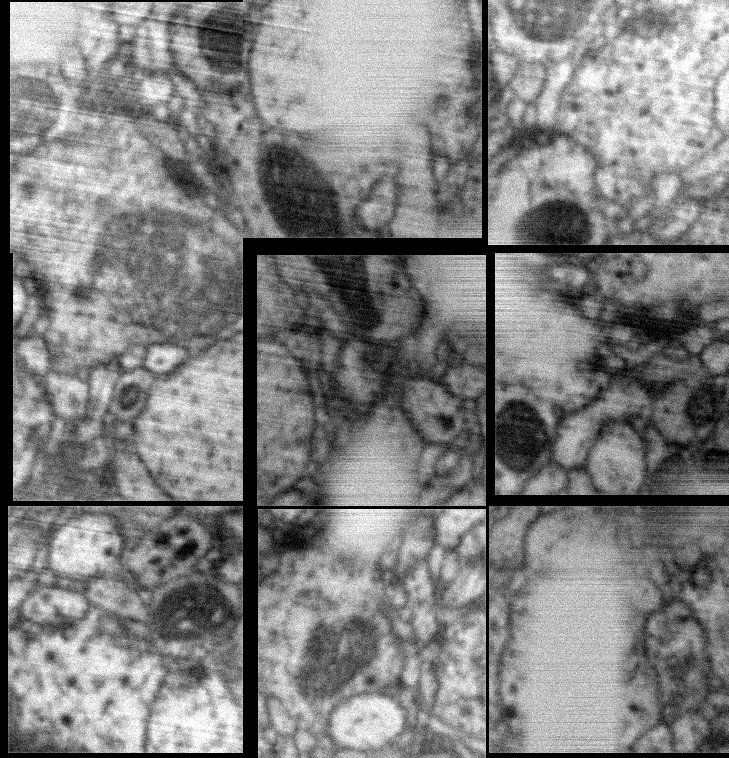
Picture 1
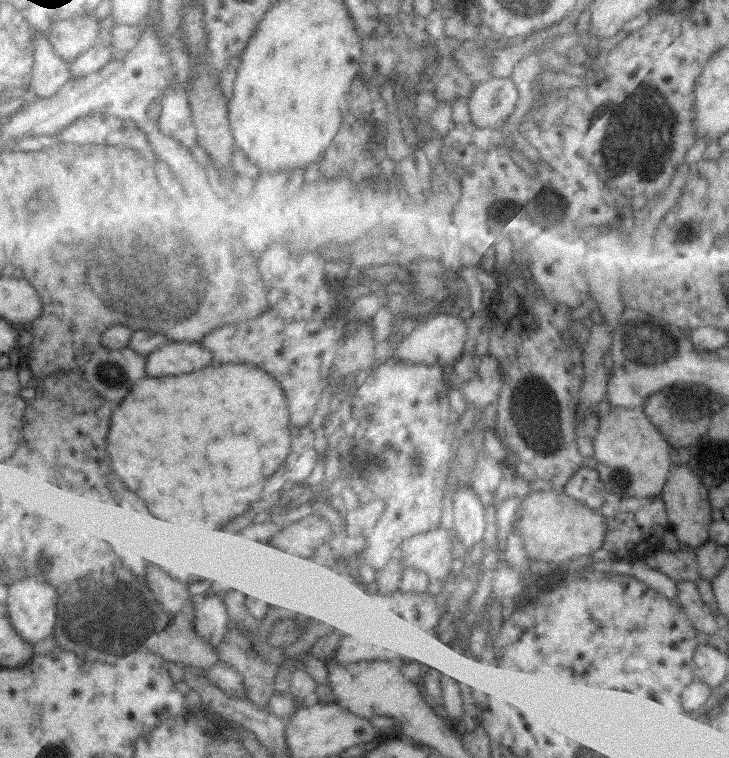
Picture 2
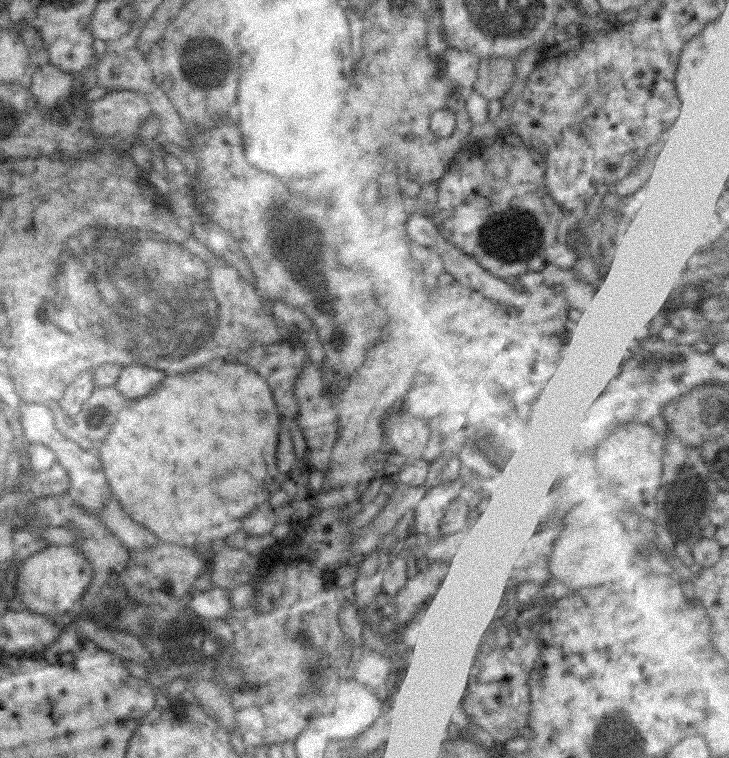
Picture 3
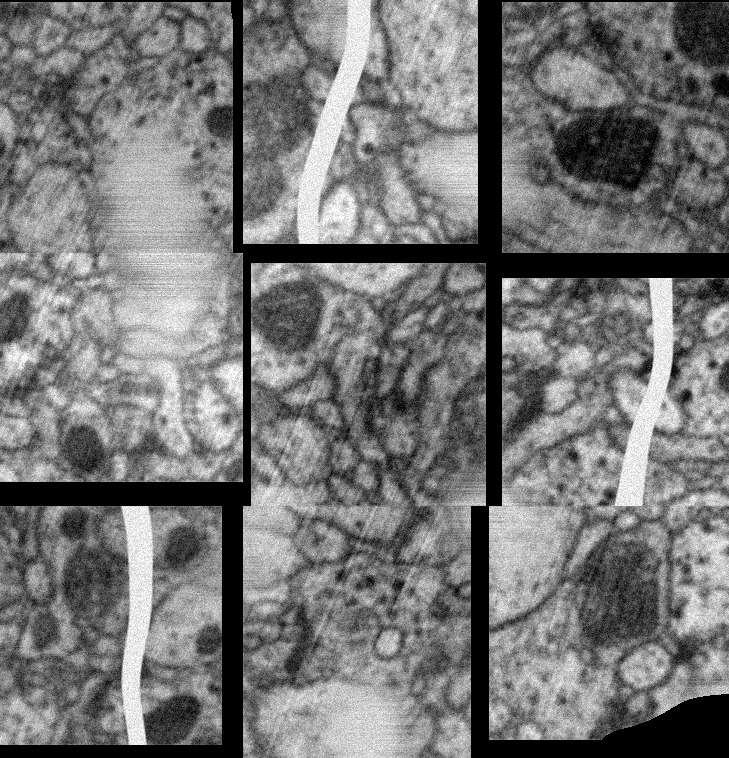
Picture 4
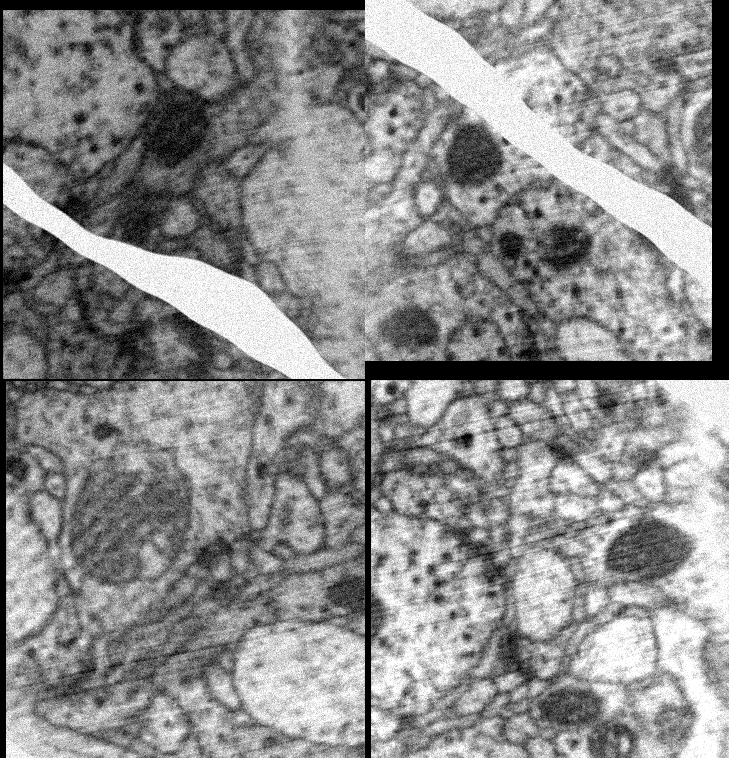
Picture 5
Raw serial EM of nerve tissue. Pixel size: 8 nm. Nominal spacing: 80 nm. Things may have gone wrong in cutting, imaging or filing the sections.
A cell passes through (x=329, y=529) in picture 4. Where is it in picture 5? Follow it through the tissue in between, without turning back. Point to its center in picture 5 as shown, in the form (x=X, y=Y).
(x=624, y=105)

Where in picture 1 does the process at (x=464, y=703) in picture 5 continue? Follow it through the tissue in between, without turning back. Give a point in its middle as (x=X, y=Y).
(x=641, y=592)

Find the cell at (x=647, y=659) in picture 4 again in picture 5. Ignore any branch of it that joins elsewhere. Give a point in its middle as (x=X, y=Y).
(x=203, y=65)

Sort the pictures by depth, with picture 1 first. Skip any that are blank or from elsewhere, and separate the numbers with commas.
1, 3, 5, 2, 4

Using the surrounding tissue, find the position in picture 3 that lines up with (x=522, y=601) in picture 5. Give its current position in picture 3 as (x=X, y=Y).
(x=592, y=579)

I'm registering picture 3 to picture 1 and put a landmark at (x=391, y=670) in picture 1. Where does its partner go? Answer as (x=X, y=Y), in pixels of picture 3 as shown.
(x=375, y=655)

